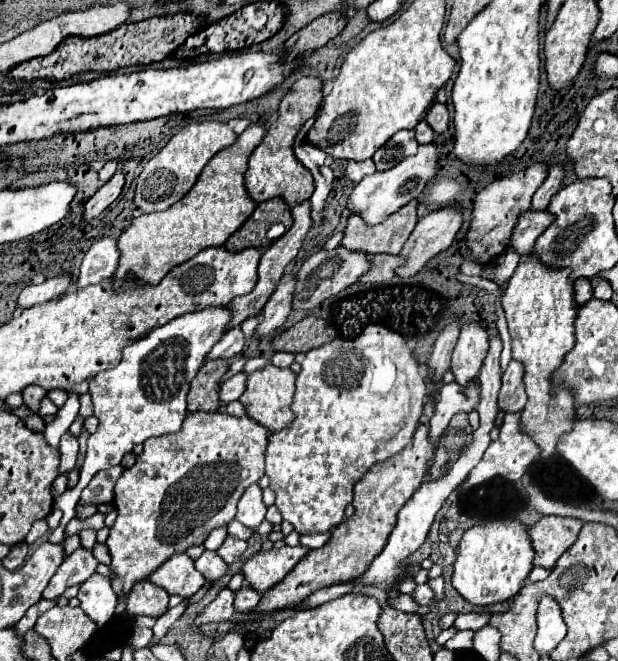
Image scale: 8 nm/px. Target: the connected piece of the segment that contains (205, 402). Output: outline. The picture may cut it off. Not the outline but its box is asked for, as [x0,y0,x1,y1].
[187,360,227,412]

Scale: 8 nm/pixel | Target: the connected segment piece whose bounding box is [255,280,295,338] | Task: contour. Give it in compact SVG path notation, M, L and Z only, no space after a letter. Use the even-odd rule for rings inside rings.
M295 280L289 282L281 282L275 292L271 294L269 302L263 308L263 320L259 320L259 326L255 328L255 338L265 338L269 334L273 334L279 326L283 326L283 322L287 320L289 312L291 312L291 292L293 292L293 284Z

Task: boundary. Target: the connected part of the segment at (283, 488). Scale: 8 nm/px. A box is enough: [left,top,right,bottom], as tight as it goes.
[265,326,427,534]

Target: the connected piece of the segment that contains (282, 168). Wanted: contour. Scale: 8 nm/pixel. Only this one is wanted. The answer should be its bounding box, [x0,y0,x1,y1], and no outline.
[245,78,321,206]

